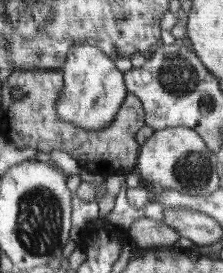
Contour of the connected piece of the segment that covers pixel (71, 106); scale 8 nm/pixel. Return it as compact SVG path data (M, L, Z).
M74 46L66 56L64 68L59 71L63 73L63 88L56 102L58 117L90 131L108 127L128 93L123 73L116 68L113 58L96 46Z

